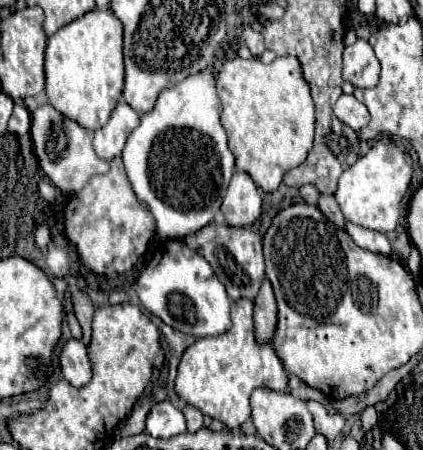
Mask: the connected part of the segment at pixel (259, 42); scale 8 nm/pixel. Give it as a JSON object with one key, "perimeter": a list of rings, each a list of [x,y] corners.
{"perimeter":[[[246,26],[246,30],[242,32],[242,40],[244,40],[244,44],[250,48],[250,52],[252,52],[256,58],[258,58],[258,56],[262,56],[262,52],[266,50],[262,34],[260,34],[260,32],[256,32],[256,30],[252,30],[250,26]]]}

